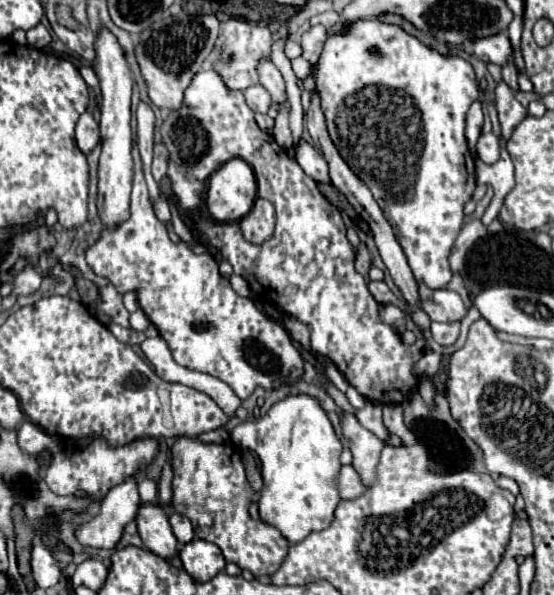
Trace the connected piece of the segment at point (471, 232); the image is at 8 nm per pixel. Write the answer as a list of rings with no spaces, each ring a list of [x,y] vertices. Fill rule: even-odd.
[[[469,219],[463,225],[463,229],[461,229],[459,237],[455,239],[455,245],[451,249],[451,257],[449,257],[449,263],[451,263],[453,271],[463,269],[463,261],[465,261],[465,255],[467,255],[469,247],[483,235],[487,235],[487,225],[483,225],[481,219]]]

